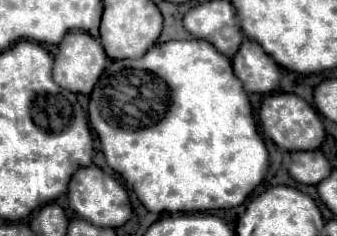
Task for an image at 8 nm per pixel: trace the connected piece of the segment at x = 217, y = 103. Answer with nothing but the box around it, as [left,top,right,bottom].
[89,41,269,213]

